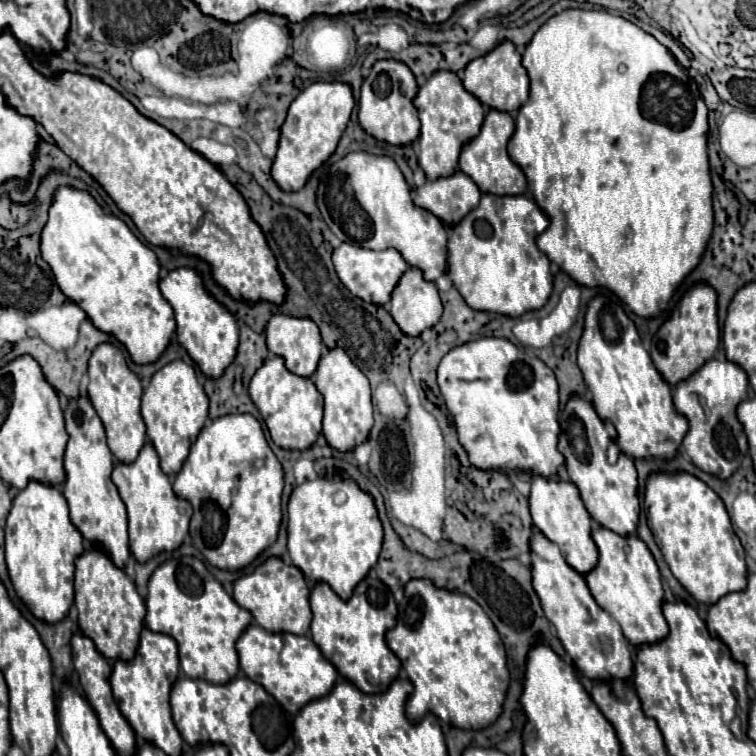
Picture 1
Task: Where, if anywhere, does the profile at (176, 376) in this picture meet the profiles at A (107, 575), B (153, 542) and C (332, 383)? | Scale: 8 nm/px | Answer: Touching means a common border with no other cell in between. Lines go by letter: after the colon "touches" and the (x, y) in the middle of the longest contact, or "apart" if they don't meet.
A: apart
B: touches (158, 459)
C: apart

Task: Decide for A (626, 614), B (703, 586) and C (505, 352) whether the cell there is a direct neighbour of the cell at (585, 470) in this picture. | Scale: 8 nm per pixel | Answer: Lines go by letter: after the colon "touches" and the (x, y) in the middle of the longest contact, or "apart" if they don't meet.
A: touches (614, 531)
B: touches (640, 504)
C: touches (559, 438)

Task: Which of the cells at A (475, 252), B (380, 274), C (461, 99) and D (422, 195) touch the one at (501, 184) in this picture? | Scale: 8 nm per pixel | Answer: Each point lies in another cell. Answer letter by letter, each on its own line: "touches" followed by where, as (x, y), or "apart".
A: touches (503, 195)
B: apart
C: touches (471, 139)
D: touches (470, 178)

